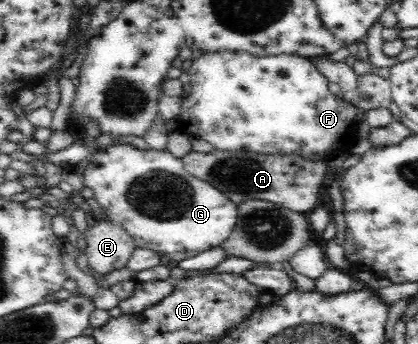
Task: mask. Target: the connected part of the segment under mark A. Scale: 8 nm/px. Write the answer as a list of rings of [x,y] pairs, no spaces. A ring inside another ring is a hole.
[[[192,151],[182,159],[182,162],[186,172],[220,190],[235,205],[247,200],[265,200],[303,214],[308,214],[319,206],[321,202],[319,188],[323,187],[322,181],[329,165],[323,161],[309,162],[295,154],[279,157],[246,151],[214,151],[211,154]]]

